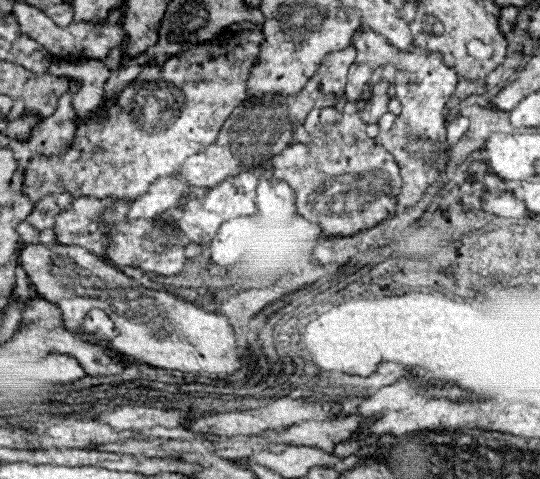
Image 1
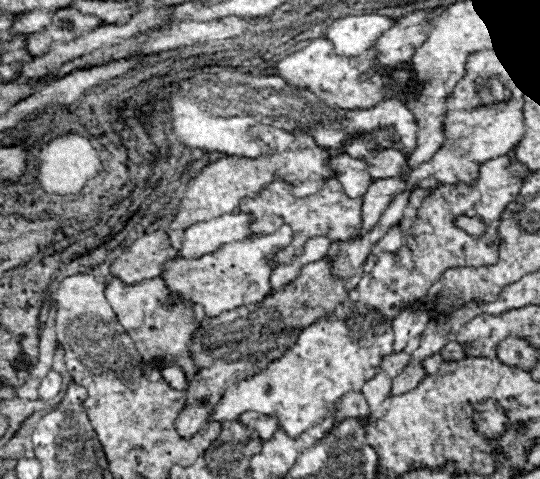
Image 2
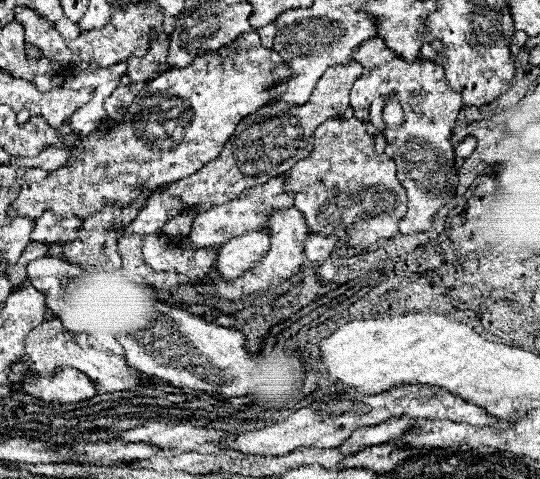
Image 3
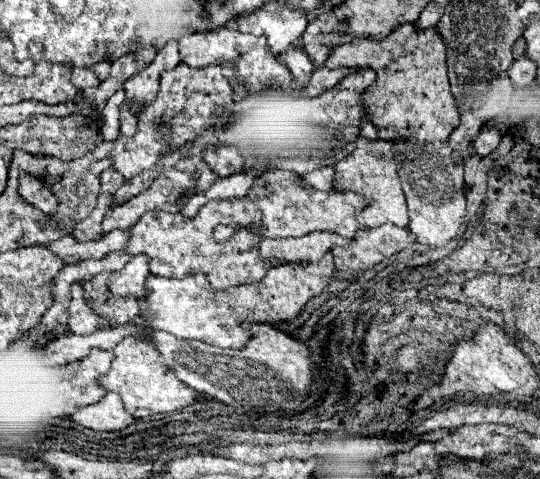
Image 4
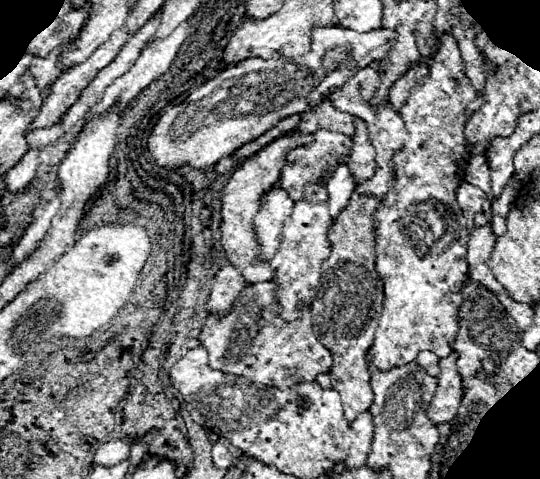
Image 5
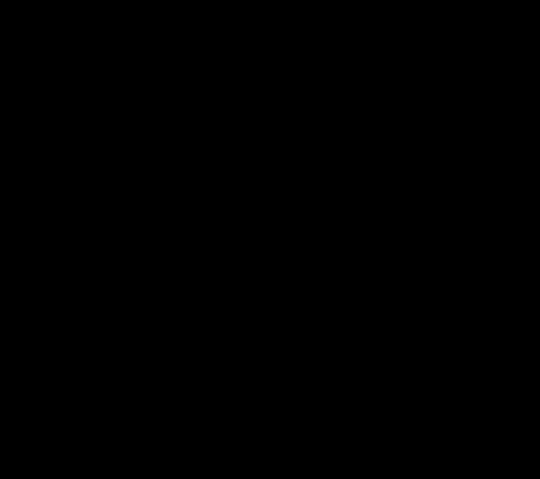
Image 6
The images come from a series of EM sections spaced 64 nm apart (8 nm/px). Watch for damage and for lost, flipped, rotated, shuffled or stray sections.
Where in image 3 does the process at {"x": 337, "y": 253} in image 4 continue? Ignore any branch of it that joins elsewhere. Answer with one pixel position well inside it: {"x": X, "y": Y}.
{"x": 317, "y": 249}

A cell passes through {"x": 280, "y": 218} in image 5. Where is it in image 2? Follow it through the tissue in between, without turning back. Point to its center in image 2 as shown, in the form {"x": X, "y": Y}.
{"x": 204, "y": 237}

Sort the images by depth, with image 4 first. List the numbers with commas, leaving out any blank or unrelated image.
4, 2, 5, 3, 1

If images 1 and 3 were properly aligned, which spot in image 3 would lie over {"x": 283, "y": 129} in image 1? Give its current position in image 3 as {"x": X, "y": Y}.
{"x": 288, "y": 145}

